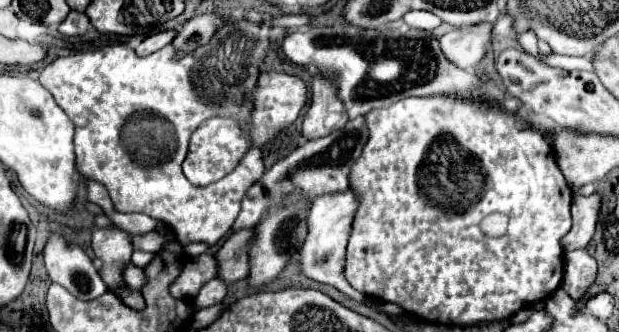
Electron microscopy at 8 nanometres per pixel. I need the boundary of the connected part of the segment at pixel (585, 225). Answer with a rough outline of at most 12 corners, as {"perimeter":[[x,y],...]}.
{"perimeter":[[574,196],[572,230],[560,240],[564,252],[588,246],[600,200]]}

